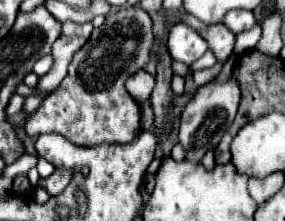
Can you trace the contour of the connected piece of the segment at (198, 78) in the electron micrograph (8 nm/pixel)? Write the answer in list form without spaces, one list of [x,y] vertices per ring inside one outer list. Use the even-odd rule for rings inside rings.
[[[217,63],[217,67],[211,67],[211,69],[205,69],[205,71],[193,71],[191,79],[193,79],[193,85],[199,87],[199,85],[205,85],[207,81],[211,81],[219,71],[221,71],[223,63]]]

